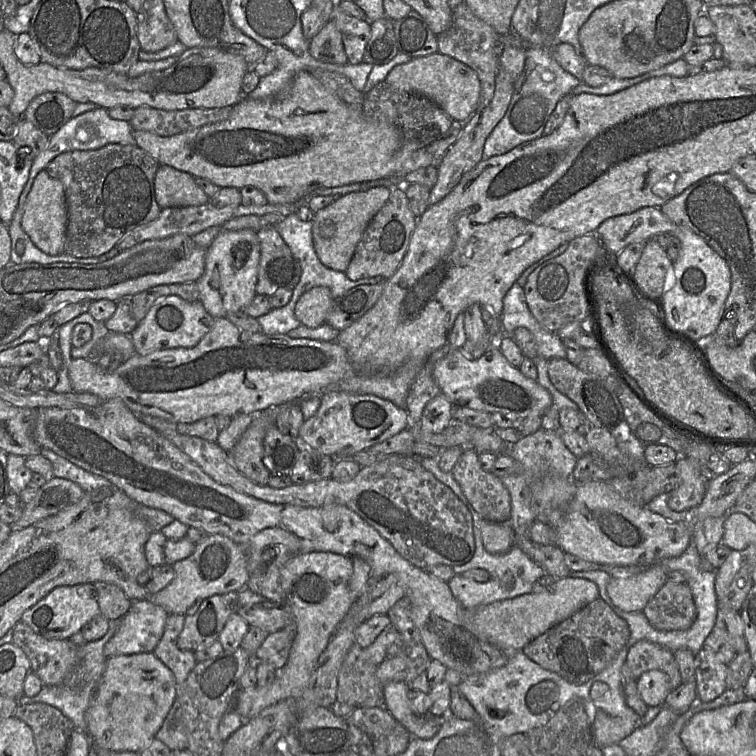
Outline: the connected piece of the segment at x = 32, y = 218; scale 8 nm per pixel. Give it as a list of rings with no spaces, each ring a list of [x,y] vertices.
[[[44,170],[34,179],[26,198],[21,227],[32,243],[43,253],[55,256],[64,253],[68,223],[64,186]]]

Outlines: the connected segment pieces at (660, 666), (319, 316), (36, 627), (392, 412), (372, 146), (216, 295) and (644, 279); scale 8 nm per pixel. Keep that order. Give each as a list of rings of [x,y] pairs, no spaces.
[[[640,640],[632,645],[628,650],[626,663],[636,680],[644,672],[659,670],[669,677],[672,690],[683,683],[674,652],[653,642]]]
[[[318,286],[305,292],[295,306],[295,317],[308,328],[317,328],[323,325],[334,303],[329,288]]]
[[[93,583],[57,587],[26,610],[21,621],[46,639],[69,639],[81,632],[81,629],[94,617],[100,615],[98,601],[92,595],[93,591],[98,592]]]
[[[338,390],[326,391],[320,397],[321,403],[317,412],[304,420],[295,439],[302,446],[315,449],[336,459],[365,451],[408,427],[406,409],[382,397]]]
[[[307,71],[298,72],[287,91],[279,96],[264,100],[243,96],[223,121],[167,137],[144,130],[133,130],[132,134],[135,144],[160,165],[171,166],[195,178],[204,178],[219,188],[240,190],[253,186],[264,193],[270,204],[296,204],[308,199],[319,188],[404,177],[422,167],[438,167],[443,158],[434,157],[426,148],[408,149],[396,127],[387,122],[367,120],[362,109],[351,108]]]
[[[222,228],[206,250],[205,270],[196,281],[199,300],[213,318],[226,317],[230,313],[245,311],[256,294],[261,246],[257,231],[237,231]]]
[[[655,239],[648,240],[633,272],[640,293],[650,299],[661,299],[666,275],[671,267],[674,266],[666,251]]]

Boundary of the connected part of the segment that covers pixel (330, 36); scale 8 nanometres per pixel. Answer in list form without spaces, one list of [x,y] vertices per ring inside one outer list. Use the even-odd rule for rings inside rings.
[[[332,20],[311,39],[309,52],[313,58],[321,62],[340,65],[348,63],[342,34]]]

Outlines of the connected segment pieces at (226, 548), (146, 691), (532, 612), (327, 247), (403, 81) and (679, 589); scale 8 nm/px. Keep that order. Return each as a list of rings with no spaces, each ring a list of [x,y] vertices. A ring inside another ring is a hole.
[[[221,534],[208,535],[195,545],[190,556],[171,566],[175,572],[173,580],[161,591],[150,594],[148,598],[152,603],[163,607],[169,614],[192,614],[204,599],[216,594],[240,591],[246,587],[249,579],[244,549]]]
[[[153,652],[108,658],[86,711],[92,745],[115,752],[141,752],[155,738],[176,700],[176,690],[172,671]]]
[[[567,576],[557,578],[556,582],[543,592],[531,592],[476,608],[463,608],[459,612],[459,619],[477,638],[513,653],[522,650],[529,642],[598,597],[599,590],[594,582]]]
[[[386,186],[349,193],[337,197],[332,204],[314,214],[313,243],[316,254],[323,265],[339,272],[347,270],[365,229],[388,201],[390,193],[391,189]]]
[[[438,51],[395,66],[385,81],[396,91],[429,98],[441,107],[454,123],[464,123],[475,112],[481,95],[477,73],[466,64]]]
[[[665,583],[643,612],[649,623],[661,631],[687,630],[696,619],[693,594],[686,583]]]

